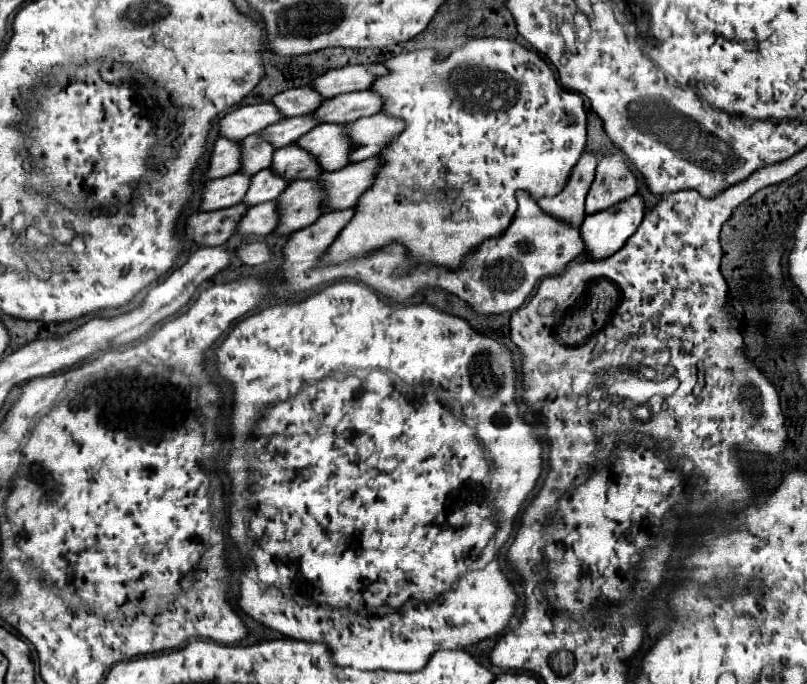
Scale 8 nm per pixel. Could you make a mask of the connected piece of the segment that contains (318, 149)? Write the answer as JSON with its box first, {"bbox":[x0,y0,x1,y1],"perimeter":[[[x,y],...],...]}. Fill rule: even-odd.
{"bbox":[298,124,350,170],"perimeter":[[[320,124],[320,128],[312,128],[308,136],[298,140],[300,148],[312,152],[322,170],[340,170],[348,164],[350,156],[350,138],[342,124]]]}

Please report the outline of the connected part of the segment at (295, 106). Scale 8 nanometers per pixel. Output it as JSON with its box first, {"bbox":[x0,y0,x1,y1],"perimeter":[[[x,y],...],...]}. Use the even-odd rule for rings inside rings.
{"bbox":[270,86,322,118],"perimeter":[[[304,86],[304,88],[284,90],[276,96],[272,96],[270,102],[276,108],[280,108],[280,114],[284,118],[288,118],[288,116],[304,116],[304,114],[314,112],[320,106],[322,96],[316,90],[312,90],[310,86]]]}

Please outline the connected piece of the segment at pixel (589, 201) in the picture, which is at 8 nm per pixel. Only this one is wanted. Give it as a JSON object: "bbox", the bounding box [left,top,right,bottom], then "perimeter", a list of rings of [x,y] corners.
{"bbox":[586,156,636,214],"perimeter":[[[604,156],[586,196],[586,214],[596,214],[636,194],[636,178],[620,156]]]}

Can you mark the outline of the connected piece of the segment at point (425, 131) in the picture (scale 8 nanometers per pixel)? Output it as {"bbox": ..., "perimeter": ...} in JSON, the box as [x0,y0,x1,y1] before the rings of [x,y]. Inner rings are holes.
{"bbox":[318,38,586,270],"perimeter":[[[468,38],[466,44],[452,50],[450,56],[444,60],[436,60],[434,50],[414,50],[414,52],[402,52],[398,56],[392,56],[392,58],[384,60],[382,64],[388,68],[388,76],[380,76],[380,80],[376,80],[376,84],[370,90],[376,92],[384,100],[382,114],[402,118],[406,122],[406,128],[404,128],[404,134],[396,136],[396,140],[388,148],[384,148],[384,152],[380,152],[380,160],[384,162],[384,166],[380,168],[372,188],[368,188],[368,192],[364,192],[360,202],[354,204],[352,220],[342,228],[342,232],[336,236],[338,240],[332,242],[332,246],[322,254],[318,264],[338,264],[338,262],[358,260],[358,258],[370,256],[372,252],[376,252],[392,242],[398,242],[406,248],[406,252],[410,256],[410,268],[430,262],[430,264],[446,268],[446,270],[458,270],[462,266],[464,258],[470,256],[470,252],[476,252],[476,248],[484,240],[502,236],[502,232],[510,226],[510,222],[516,214],[516,208],[518,208],[518,204],[516,204],[518,190],[526,190],[534,200],[538,200],[542,196],[556,196],[566,186],[568,176],[586,146],[584,100],[580,94],[566,90],[556,82],[554,72],[544,62],[544,58],[540,58],[540,54],[536,50],[524,48],[524,46],[520,46],[512,40],[504,40],[504,38]]]}

